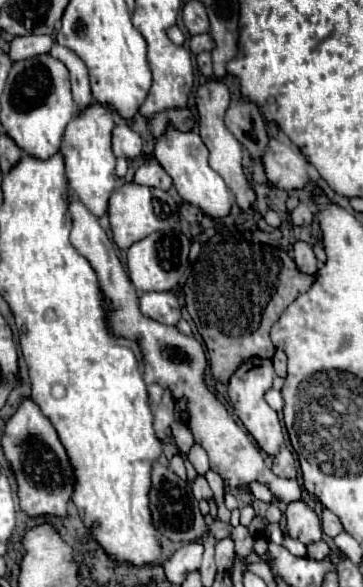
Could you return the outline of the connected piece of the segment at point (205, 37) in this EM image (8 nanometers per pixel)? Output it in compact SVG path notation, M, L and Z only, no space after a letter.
M201 33L201 35L193 35L189 39L189 49L191 53L201 53L201 51L211 51L213 49L213 39L209 33Z

